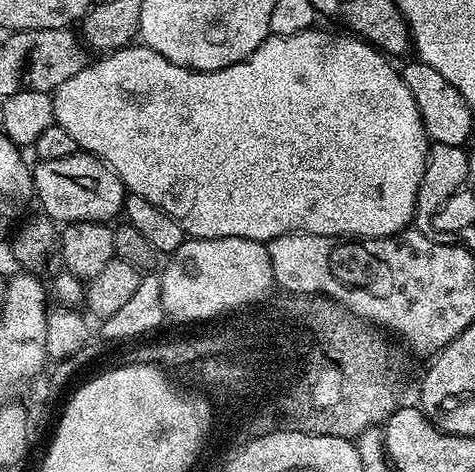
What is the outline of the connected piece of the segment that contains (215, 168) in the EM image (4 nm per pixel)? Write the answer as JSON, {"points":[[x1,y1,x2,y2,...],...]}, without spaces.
{"points":[[313,26,305,32,282,37,270,34,242,62,226,66,213,72,194,72,171,64,162,54,143,46,117,48,115,52,93,59,74,78,66,78,62,86,51,93,54,106,54,122,74,138,77,149,100,157,112,169,125,189,138,198,146,198,158,206,170,218,182,226,189,237,202,238,250,238,267,242,287,232,305,232,315,236,339,236,341,238,363,238,373,240,379,236,393,236,405,231,413,223,416,214,418,186,426,170,426,158,430,141,422,126,418,106,414,106,414,94,406,87,397,65,367,40,352,34,327,36]]}

